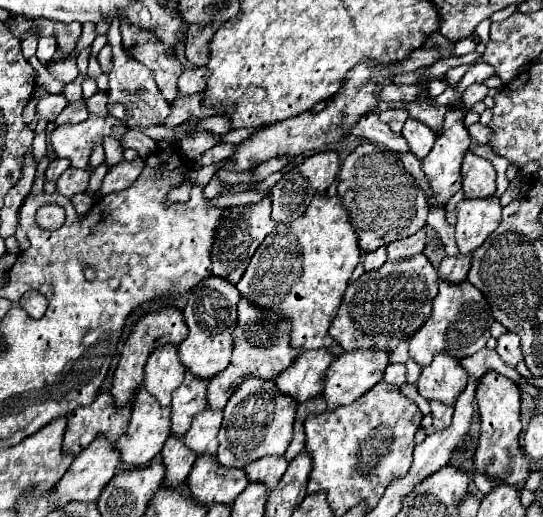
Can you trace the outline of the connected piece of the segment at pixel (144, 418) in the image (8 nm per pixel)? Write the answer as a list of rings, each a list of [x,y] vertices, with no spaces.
[[[140,388],[138,396],[134,400],[134,406],[132,406],[132,418],[130,418],[128,430],[126,430],[126,434],[120,436],[120,442],[116,442],[116,450],[120,452],[120,460],[122,460],[124,470],[142,468],[162,450],[166,438],[170,436],[168,414],[170,414],[170,408],[160,408],[156,398],[152,398],[152,394],[148,394],[146,390]]]

